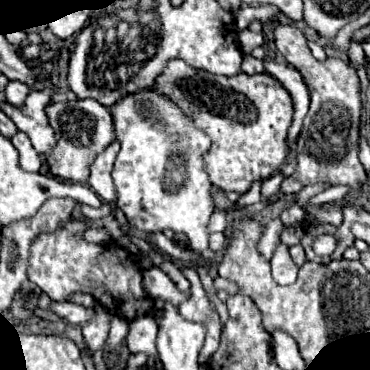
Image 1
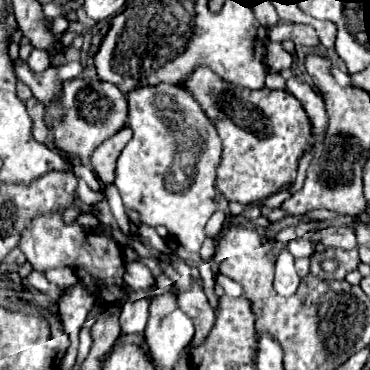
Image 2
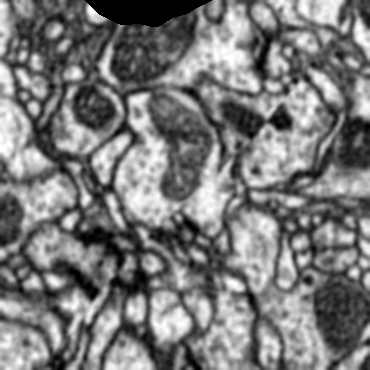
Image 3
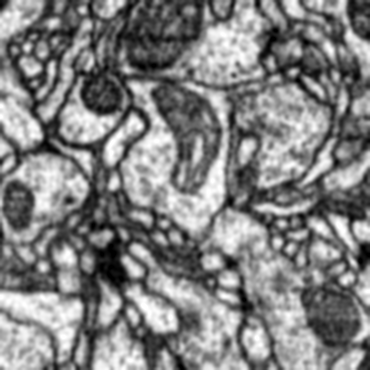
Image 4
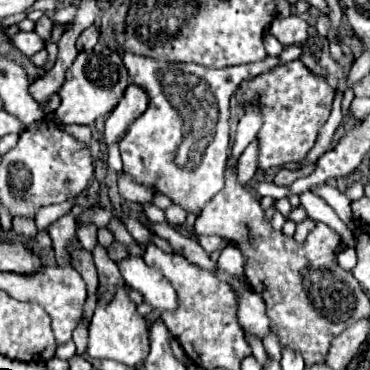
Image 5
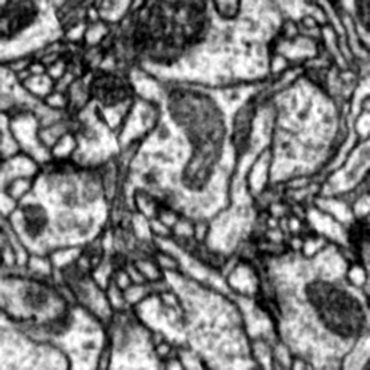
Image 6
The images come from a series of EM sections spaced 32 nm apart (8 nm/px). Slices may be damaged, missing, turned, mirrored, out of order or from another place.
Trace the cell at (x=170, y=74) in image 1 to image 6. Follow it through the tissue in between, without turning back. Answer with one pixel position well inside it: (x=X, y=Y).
(x=308, y=123)

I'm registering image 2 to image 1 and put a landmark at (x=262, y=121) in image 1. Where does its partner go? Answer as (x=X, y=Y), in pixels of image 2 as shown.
(x=276, y=139)

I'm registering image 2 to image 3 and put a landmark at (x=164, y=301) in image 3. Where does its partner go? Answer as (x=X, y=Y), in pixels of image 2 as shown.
(x=163, y=305)

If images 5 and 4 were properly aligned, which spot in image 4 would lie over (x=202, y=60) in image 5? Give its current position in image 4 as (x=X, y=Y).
(x=201, y=80)

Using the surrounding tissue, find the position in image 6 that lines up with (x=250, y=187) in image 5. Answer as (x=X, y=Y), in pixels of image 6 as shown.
(x=258, y=204)

